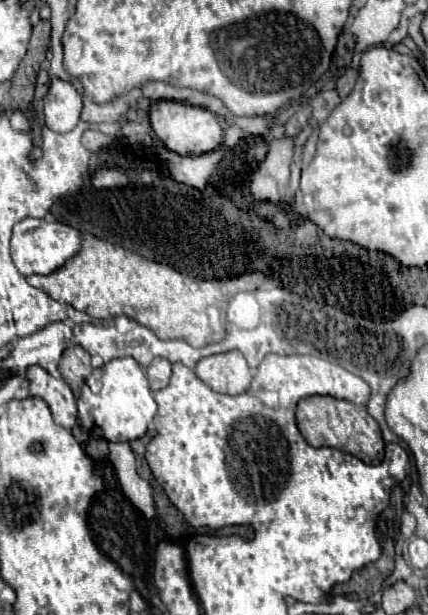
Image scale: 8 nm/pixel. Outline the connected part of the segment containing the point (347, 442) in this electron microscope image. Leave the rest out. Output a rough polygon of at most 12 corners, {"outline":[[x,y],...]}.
{"outline":[[323,395],[297,405],[297,427],[313,447],[335,447],[367,465],[383,461],[375,419]]}

